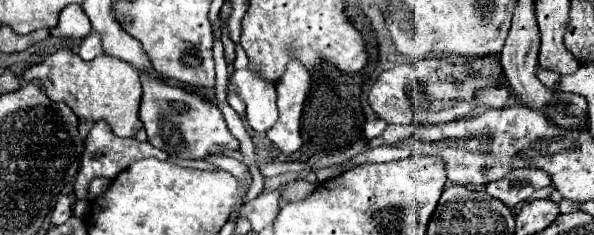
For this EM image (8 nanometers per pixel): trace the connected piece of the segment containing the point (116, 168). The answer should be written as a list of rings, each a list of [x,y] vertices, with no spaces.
[[[96,122],[90,130],[90,136],[88,136],[88,148],[84,150],[84,156],[82,156],[82,168],[76,176],[76,184],[74,184],[74,194],[78,200],[86,200],[88,198],[88,186],[94,178],[98,176],[106,176],[106,178],[116,178],[126,166],[130,166],[134,160],[140,160],[140,158],[160,158],[160,160],[166,160],[168,154],[154,148],[152,144],[148,142],[138,142],[134,138],[118,138],[112,134],[112,130],[102,124],[102,122]]]

